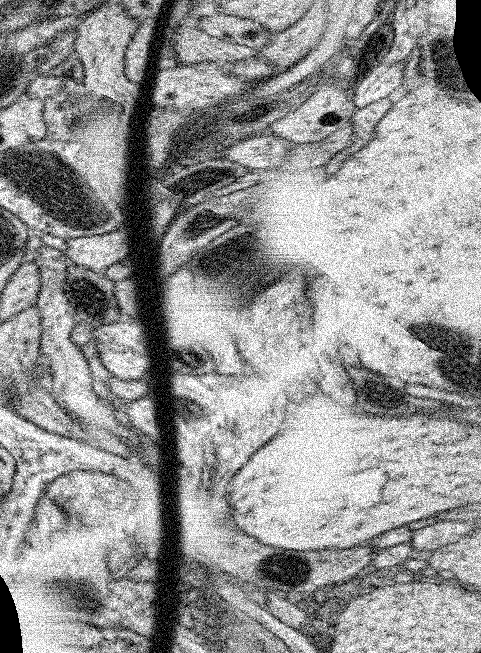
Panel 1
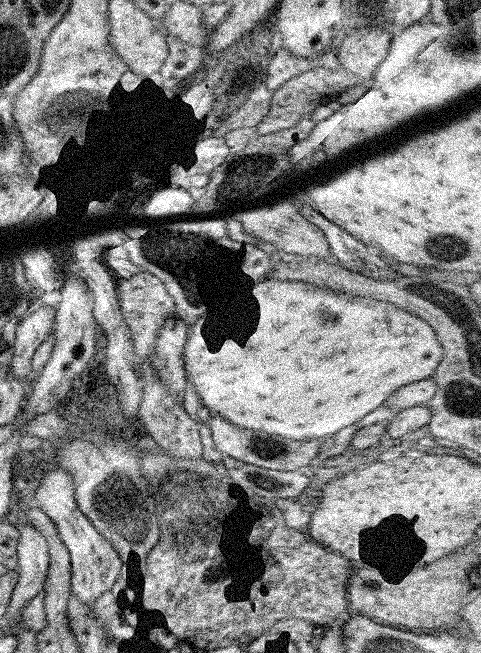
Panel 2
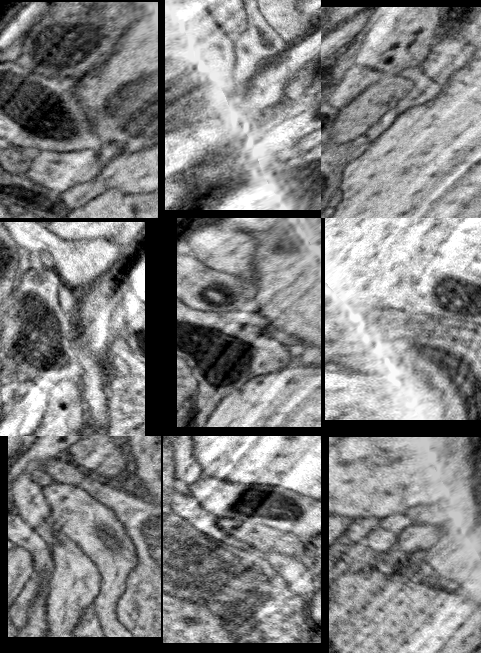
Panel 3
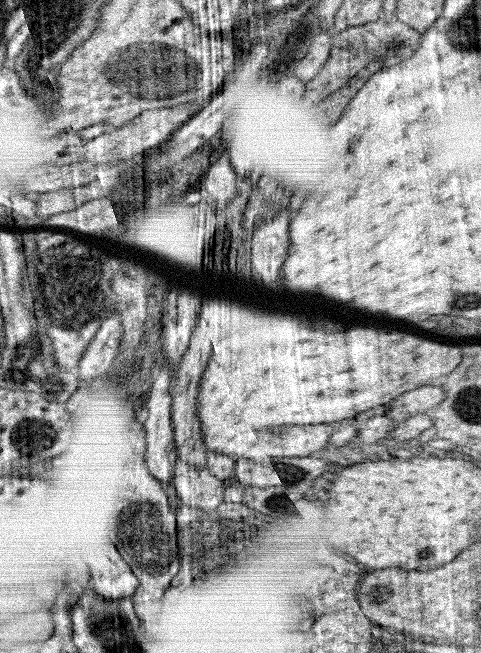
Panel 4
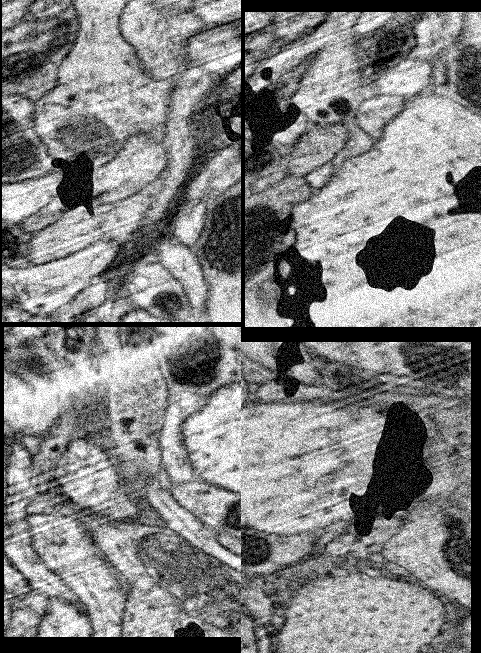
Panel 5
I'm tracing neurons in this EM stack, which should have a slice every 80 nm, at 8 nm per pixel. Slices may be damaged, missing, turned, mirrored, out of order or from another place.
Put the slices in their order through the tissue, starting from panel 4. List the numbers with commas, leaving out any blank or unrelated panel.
4, 2, 3, 5, 1

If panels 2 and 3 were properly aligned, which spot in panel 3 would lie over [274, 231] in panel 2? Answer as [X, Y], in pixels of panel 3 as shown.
[292, 333]

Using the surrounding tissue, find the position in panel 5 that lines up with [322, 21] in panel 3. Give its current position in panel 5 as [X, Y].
[256, 52]

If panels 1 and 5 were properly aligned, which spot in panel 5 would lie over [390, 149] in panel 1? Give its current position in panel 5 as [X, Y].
[398, 157]

